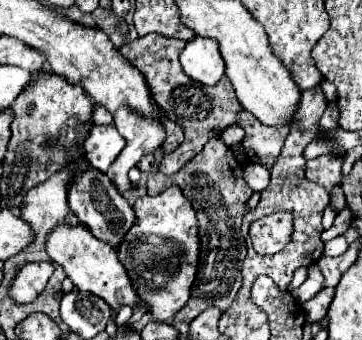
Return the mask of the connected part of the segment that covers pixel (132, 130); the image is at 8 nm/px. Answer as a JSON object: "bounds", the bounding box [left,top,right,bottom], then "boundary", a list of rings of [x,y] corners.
{"bounds":[106,108,164,192],"boundary":[[[122,108],[114,116],[114,126],[126,140],[126,148],[118,154],[118,158],[112,162],[112,168],[108,168],[106,174],[118,190],[126,192],[132,188],[128,170],[136,166],[142,160],[142,156],[160,148],[160,144],[164,142],[164,128],[160,128],[156,120],[140,120],[132,116],[128,108]]]}

